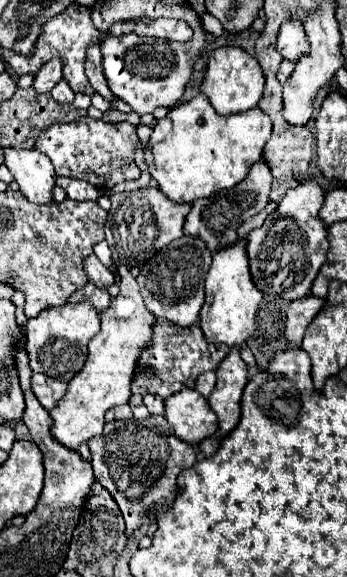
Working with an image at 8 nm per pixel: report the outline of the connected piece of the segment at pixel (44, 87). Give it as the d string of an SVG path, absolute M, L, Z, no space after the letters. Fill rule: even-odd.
M55 58L51 62L47 62L37 74L35 74L35 80L33 80L33 88L35 92L39 94L49 94L53 90L53 86L63 78L61 74L61 62Z

